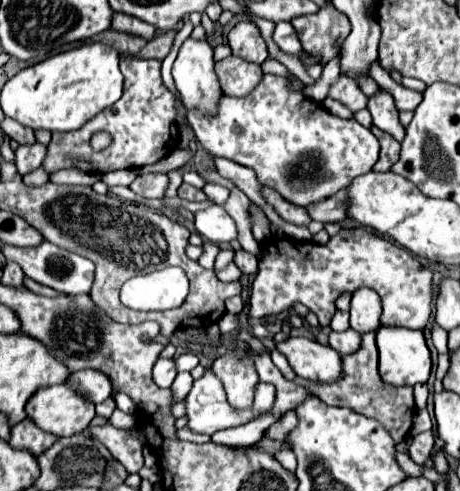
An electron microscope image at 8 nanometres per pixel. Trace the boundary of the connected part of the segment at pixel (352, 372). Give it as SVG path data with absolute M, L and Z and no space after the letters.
M376 330L374 332L366 332L362 336L362 344L360 344L360 348L356 352L342 356L342 374L340 374L338 380L320 384L320 382L310 382L306 378L296 376L294 382L300 384L300 386L304 386L308 392L316 394L320 400L324 400L330 406L348 406L348 408L364 414L364 416L376 418L390 432L390 436L394 438L394 442L406 440L406 434L412 428L412 416L414 416L412 388L410 386L400 386L400 388L388 386L378 376L378 364L376 364Z

